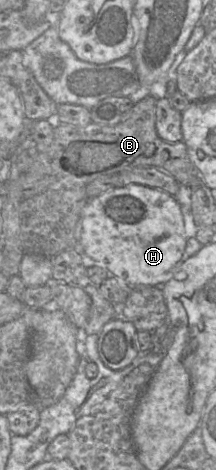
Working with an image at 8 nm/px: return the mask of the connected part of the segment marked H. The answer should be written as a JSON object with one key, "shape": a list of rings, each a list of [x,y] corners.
{"shape":[[[138,184],[114,188],[89,203],[82,211],[79,240],[77,245],[86,259],[105,268],[113,277],[123,280],[128,286],[161,287],[181,265],[187,237],[181,208],[174,196],[159,189]]]}

